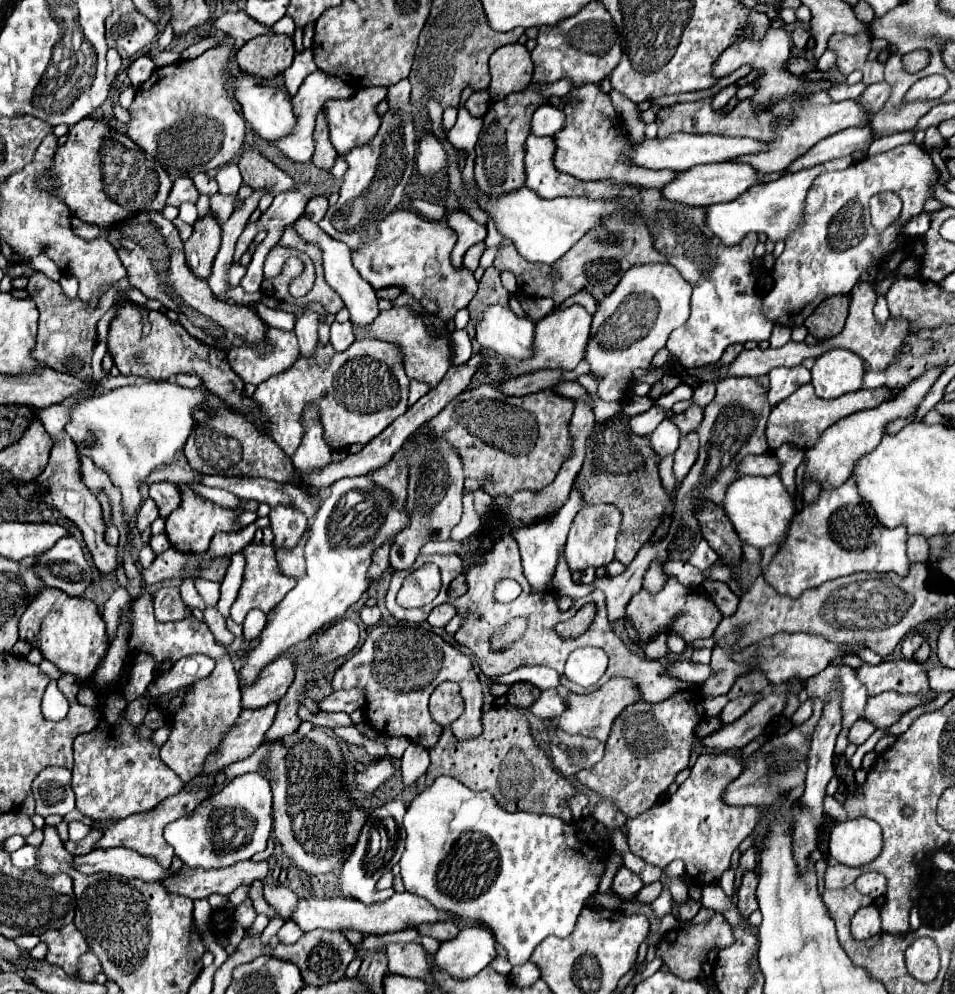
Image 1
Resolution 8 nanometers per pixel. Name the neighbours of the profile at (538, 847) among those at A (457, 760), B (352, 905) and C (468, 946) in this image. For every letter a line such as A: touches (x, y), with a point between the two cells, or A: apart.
A: touches (496, 799)
B: touches (430, 903)
C: touches (491, 930)

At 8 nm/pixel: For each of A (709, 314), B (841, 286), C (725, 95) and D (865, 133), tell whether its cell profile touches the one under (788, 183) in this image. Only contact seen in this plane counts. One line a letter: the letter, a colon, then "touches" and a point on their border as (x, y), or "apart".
A: touches (719, 237)
B: touches (808, 192)
C: apart
D: touches (818, 164)

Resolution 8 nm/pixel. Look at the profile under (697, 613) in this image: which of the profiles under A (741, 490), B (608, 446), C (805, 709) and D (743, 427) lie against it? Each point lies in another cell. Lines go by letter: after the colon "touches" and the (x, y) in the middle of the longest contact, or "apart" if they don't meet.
A: apart
B: apart
C: apart
D: touches (628, 603)

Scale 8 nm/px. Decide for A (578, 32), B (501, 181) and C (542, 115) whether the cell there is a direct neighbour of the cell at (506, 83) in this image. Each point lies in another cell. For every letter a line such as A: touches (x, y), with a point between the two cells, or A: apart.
A: touches (533, 69)
B: touches (512, 94)
C: apart

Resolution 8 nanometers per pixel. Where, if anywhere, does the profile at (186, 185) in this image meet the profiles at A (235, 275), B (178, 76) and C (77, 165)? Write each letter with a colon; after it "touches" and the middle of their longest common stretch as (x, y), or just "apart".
A: apart
B: touches (182, 176)
C: touches (169, 192)

